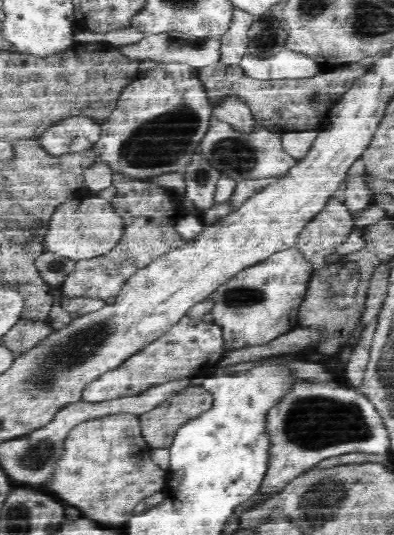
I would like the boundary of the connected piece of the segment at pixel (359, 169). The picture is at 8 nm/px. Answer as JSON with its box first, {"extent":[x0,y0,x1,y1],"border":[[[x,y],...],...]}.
{"extent":[340,159,373,214],"border":[[[358,159],[349,168],[347,176],[344,180],[340,196],[343,198],[344,203],[349,206],[351,212],[356,214],[358,210],[364,210],[373,203],[372,192],[366,189],[364,183],[356,176],[366,176],[366,168],[363,160]]]}

